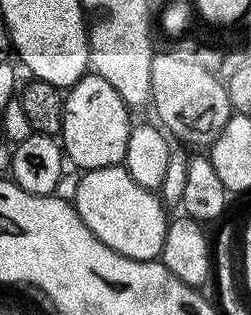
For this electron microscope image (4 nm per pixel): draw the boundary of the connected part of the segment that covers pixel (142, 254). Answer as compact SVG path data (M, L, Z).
M125 166L105 167L104 169L92 169L81 176L79 183L73 184L74 208L78 210L78 216L82 224L104 245L108 245L116 253L120 253L129 259L157 260L162 253L162 247L166 244L166 228L168 226L168 208L151 188L140 185L127 173Z

